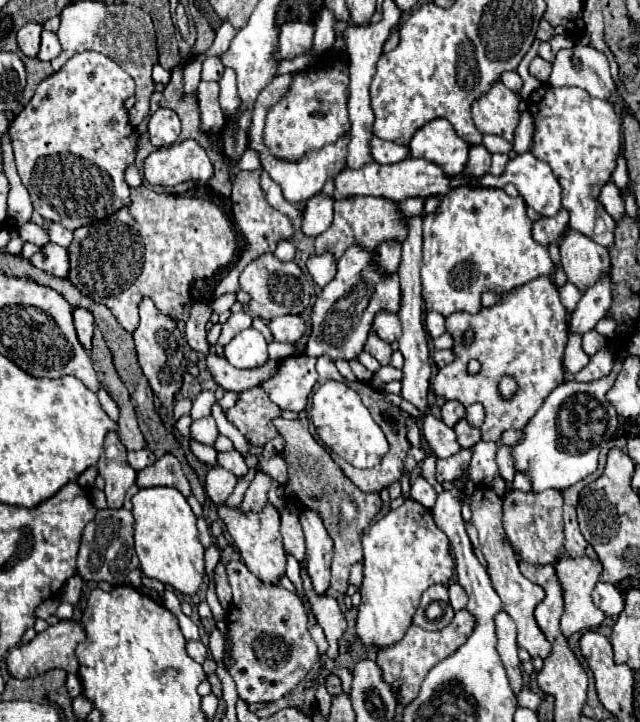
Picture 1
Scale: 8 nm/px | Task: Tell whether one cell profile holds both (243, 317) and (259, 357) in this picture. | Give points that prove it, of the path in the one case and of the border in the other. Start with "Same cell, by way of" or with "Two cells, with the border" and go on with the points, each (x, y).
Two cells, with the border (224, 346), (238, 332), (252, 327)

